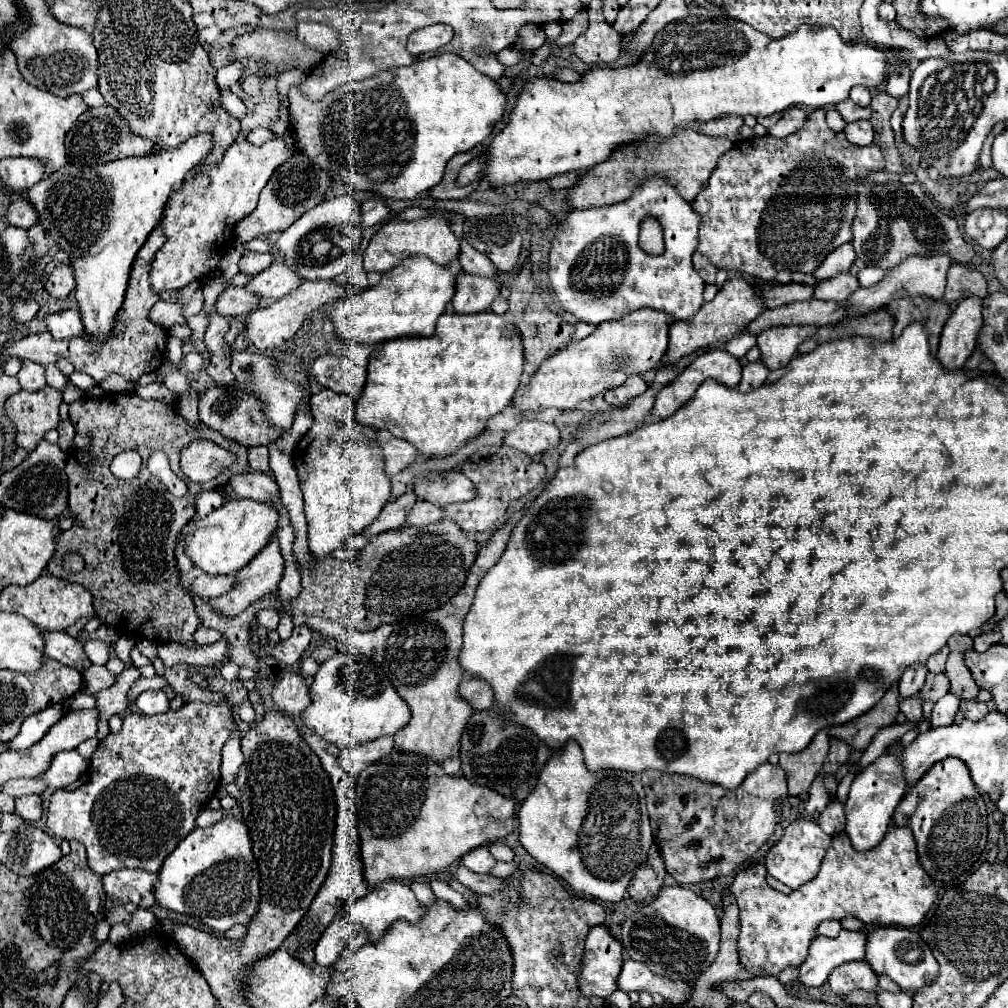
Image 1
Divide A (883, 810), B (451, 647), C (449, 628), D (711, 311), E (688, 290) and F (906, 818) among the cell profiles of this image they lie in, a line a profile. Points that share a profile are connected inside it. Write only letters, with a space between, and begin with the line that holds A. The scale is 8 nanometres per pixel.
A
B C
D
E
F

